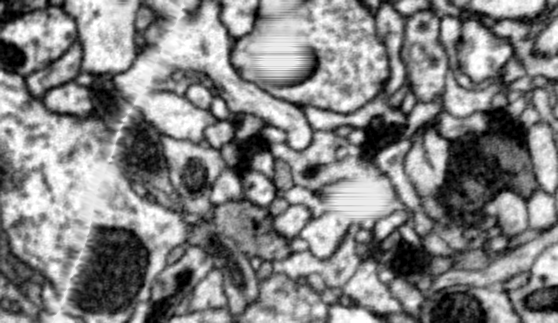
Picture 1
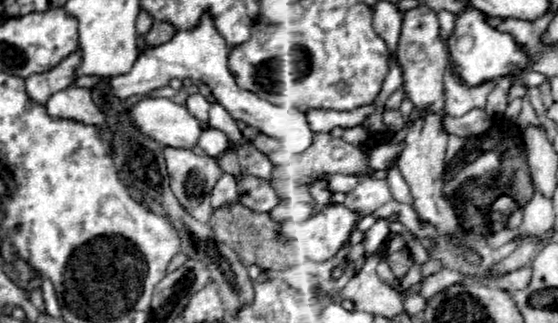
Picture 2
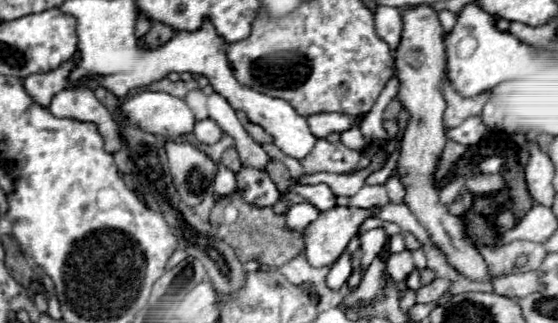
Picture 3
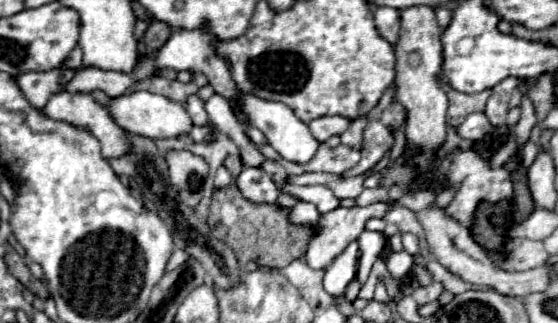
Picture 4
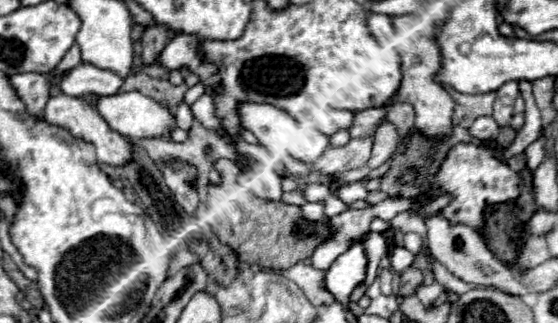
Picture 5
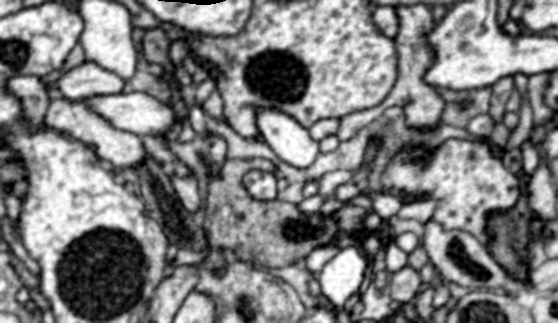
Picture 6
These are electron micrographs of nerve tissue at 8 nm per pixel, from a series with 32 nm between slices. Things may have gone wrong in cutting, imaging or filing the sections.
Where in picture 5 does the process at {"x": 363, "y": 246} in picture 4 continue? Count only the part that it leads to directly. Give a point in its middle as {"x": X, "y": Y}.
{"x": 375, "y": 243}

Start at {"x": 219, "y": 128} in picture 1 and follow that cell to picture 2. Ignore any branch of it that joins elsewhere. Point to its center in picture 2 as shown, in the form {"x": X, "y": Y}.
{"x": 214, "y": 142}

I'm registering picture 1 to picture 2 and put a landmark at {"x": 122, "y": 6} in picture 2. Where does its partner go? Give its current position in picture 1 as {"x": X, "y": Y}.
{"x": 119, "y": 4}

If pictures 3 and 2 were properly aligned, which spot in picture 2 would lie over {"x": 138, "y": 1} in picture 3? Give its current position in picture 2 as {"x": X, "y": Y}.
{"x": 139, "y": 1}

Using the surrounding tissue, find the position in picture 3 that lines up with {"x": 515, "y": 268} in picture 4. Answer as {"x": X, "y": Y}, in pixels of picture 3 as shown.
{"x": 514, "y": 269}

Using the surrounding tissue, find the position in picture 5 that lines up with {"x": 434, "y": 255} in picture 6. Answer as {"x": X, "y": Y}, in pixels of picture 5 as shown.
{"x": 438, "y": 253}

